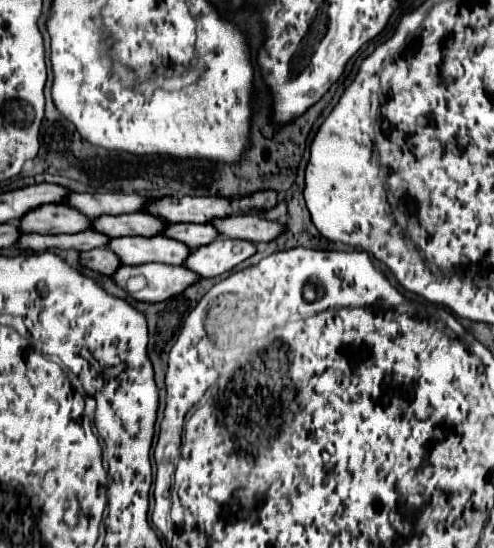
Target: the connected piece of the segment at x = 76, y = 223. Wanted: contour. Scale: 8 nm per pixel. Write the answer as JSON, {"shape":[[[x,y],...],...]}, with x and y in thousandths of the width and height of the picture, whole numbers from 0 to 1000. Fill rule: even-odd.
{"shape":[[[95,372],[95,376],[79,376],[63,387],[55,387],[55,394],[43,398],[38,416],[47,416],[47,423],[75,423],[75,427],[156,427],[168,420],[184,420],[188,416],[188,398],[164,391],[152,380],[140,376],[111,376],[111,372]]]}

